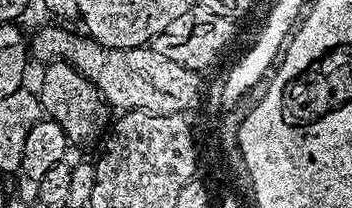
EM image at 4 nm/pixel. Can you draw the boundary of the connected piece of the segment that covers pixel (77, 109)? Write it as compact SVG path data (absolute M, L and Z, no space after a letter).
M59 60L47 63L44 83L38 89L38 97L43 113L58 124L62 124L62 132L66 132L69 143L87 148L91 142L99 143L105 137L110 126L110 107L103 96L79 74L70 64Z

